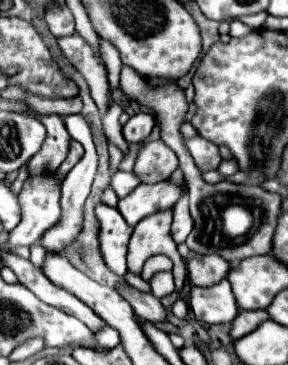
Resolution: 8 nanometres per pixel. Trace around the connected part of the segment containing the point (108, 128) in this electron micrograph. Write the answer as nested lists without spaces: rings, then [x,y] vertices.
[[[113,100],[111,106],[109,106],[109,110],[107,110],[105,116],[103,116],[103,126],[105,126],[105,136],[107,136],[109,140],[113,140],[113,142],[127,154],[127,142],[125,142],[125,138],[123,138],[123,134],[121,134],[121,124],[119,124],[121,112],[123,112],[123,106]]]

